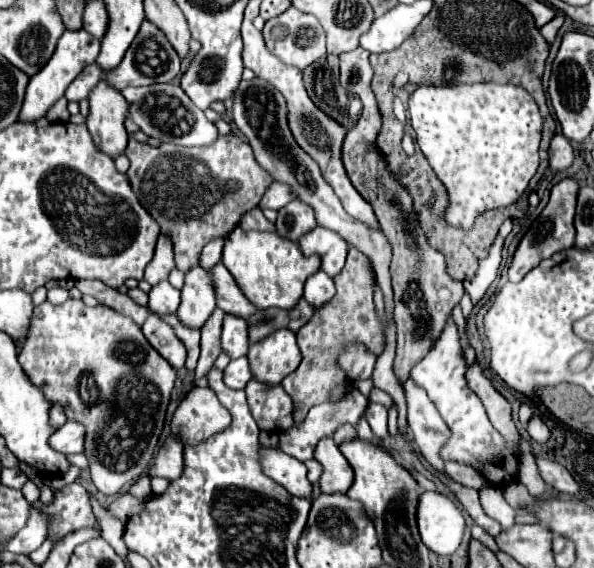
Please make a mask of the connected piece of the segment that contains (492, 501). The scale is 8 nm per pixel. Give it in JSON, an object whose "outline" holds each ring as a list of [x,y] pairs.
{"outline":[[[483,486],[479,490],[479,496],[481,496],[481,506],[483,506],[485,514],[491,516],[493,520],[497,520],[503,526],[503,530],[509,530],[509,528],[515,526],[517,512],[515,512],[515,508],[511,508],[505,502],[505,498],[503,498],[503,494],[501,494],[499,488]]]}

